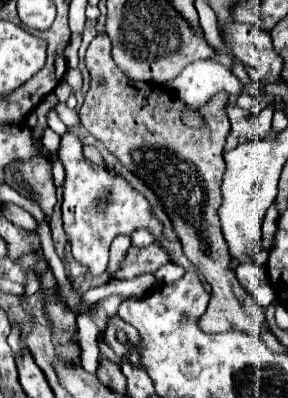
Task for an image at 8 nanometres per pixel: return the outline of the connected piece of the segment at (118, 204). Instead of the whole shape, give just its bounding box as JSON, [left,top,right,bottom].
[58,133,162,275]

